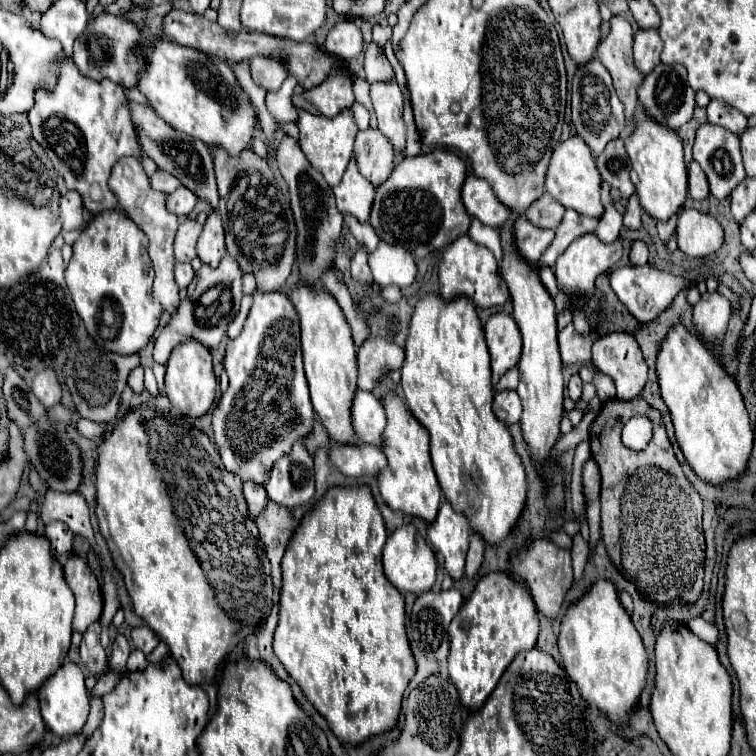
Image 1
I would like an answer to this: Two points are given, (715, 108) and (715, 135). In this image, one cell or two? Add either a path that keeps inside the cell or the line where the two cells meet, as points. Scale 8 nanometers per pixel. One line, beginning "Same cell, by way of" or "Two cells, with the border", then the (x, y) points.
Two cells, with the border (707, 123), (713, 124), (714, 126), (723, 126), (726, 130), (729, 130), (730, 132), (739, 135)

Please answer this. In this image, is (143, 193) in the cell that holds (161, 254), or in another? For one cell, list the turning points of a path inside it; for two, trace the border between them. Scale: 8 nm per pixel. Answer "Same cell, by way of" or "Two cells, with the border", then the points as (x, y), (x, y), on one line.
Same cell, by way of (157, 224)

